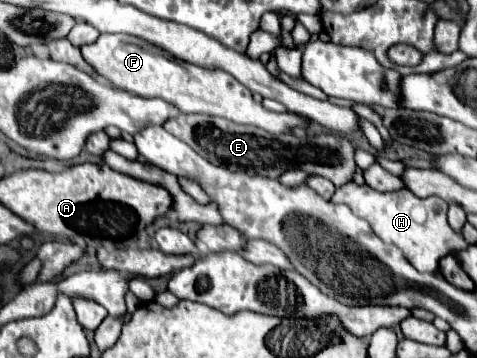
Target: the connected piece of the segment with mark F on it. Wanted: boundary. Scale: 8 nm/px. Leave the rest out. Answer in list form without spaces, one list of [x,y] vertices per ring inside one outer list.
[[[104,33],[98,41],[80,47],[80,51],[84,59],[112,85],[142,97],[160,97],[164,101],[174,103],[182,113],[216,115],[234,123],[256,125],[270,133],[290,133],[290,127],[308,127],[308,121],[300,119],[294,113],[272,113],[264,109],[252,99],[252,93],[240,81],[230,77],[230,73],[208,71],[178,61],[164,53],[164,49],[150,45],[140,37],[130,37],[124,33]]]

